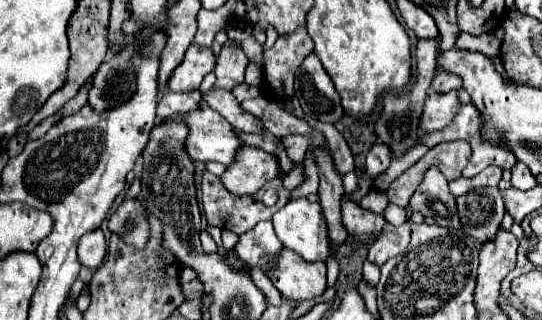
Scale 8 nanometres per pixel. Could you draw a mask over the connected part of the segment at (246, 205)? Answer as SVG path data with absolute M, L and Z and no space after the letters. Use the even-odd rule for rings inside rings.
M205 171L202 175L201 190L201 202L203 202L203 210L205 210L207 224L209 224L209 226L219 226L219 228L231 230L231 232L235 232L235 234L243 234L243 232L251 230L251 228L253 228L257 222L261 222L261 220L271 220L273 214L275 214L277 210L281 210L281 208L289 202L289 190L285 190L285 188L281 186L281 178L267 182L267 184L265 184L259 192L255 192L253 196L231 196L231 192L223 188L223 184L218 176L213 175L209 171ZM269 188L273 188L273 190L277 192L277 196L279 196L279 198L277 198L277 204L271 206L271 208L263 204L263 194L265 194L265 190L269 190Z

